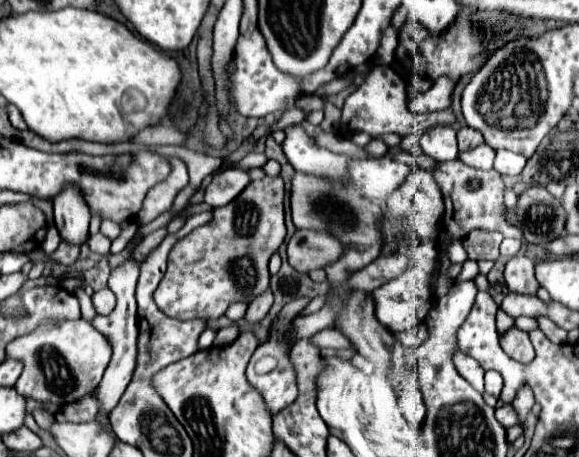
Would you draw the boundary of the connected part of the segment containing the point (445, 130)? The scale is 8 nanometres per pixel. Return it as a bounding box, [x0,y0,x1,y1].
[421,126,459,162]

